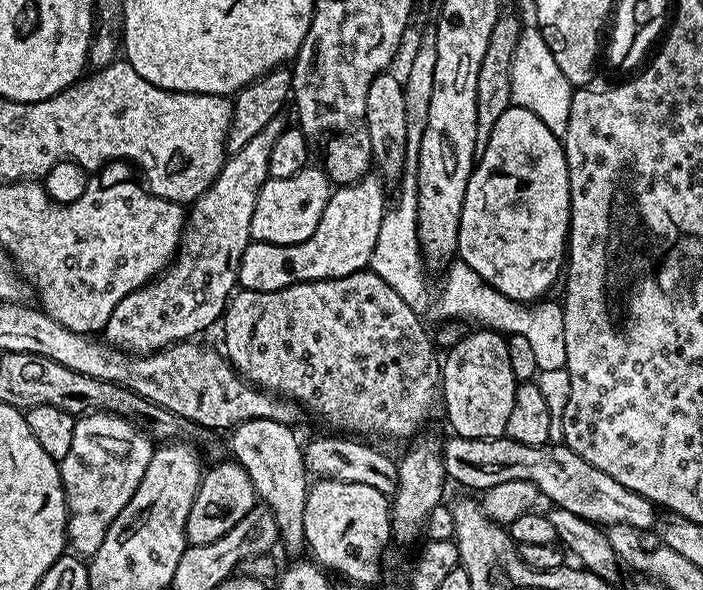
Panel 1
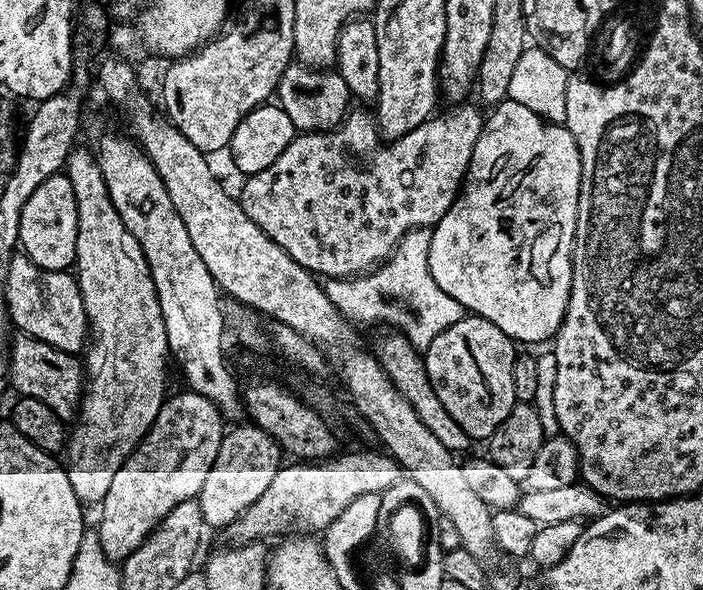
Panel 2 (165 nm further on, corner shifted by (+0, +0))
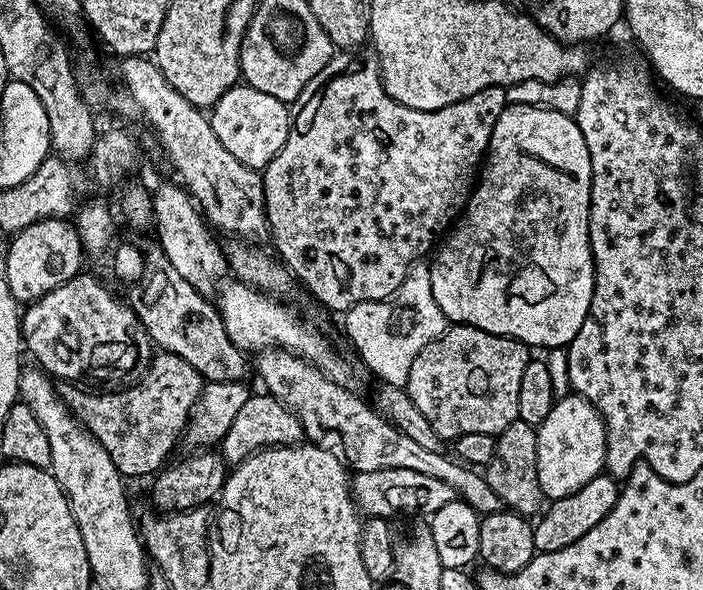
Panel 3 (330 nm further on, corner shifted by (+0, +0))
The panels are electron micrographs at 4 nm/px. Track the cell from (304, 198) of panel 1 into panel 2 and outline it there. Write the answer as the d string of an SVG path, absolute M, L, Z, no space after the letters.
M461 103L459 106L452 106L445 116L441 114L433 115L422 126L418 126L414 130L410 130L402 138L384 143L378 131L377 121L374 119L373 113L349 111L344 117L344 123L341 127L330 132L305 132L298 134L290 142L290 146L286 146L286 150L282 150L282 154L278 154L278 158L274 158L274 162L270 162L270 166L266 166L266 170L262 170L258 174L247 177L243 182L244 189L238 192L238 199L242 210L246 210L246 218L250 218L250 222L254 222L261 230L265 232L274 242L278 242L278 246L282 246L282 250L286 250L286 254L290 254L290 258L294 258L294 262L298 262L306 271L315 274L320 278L347 278L349 276L359 276L363 273L373 271L377 266L384 263L391 256L392 252L398 246L398 242L409 232L413 230L428 230L436 225L442 218L442 214L446 214L446 210L450 210L450 206L456 201L456 197L462 191L465 176L468 175L468 167L470 166L470 158L474 154L474 146L480 137L480 131L484 129L485 113L475 103Z

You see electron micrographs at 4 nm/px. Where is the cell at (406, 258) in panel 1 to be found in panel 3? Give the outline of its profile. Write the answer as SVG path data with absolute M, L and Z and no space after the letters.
M424 262L410 266L406 278L402 278L402 286L398 286L388 299L358 302L343 313L342 320L349 342L356 347L361 362L380 379L379 383L402 389L407 389L414 358L418 358L426 345L437 340L450 327L450 321L442 314L438 302L434 302L430 267Z

